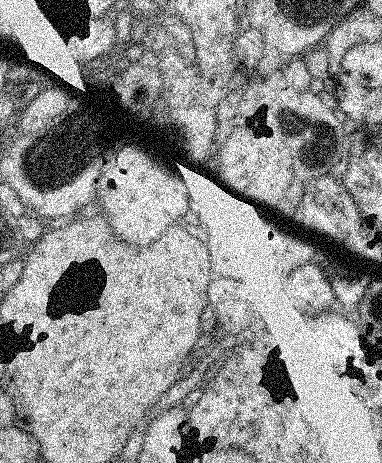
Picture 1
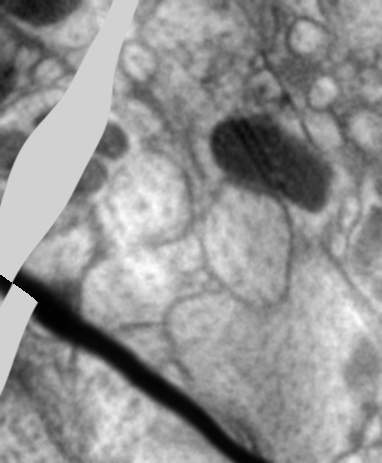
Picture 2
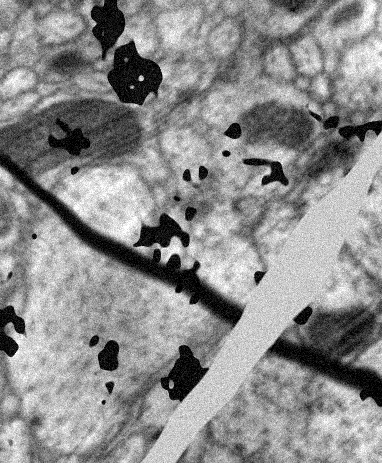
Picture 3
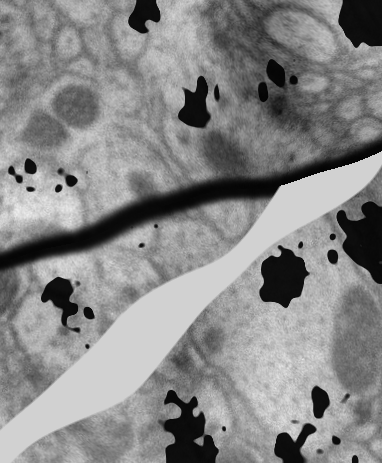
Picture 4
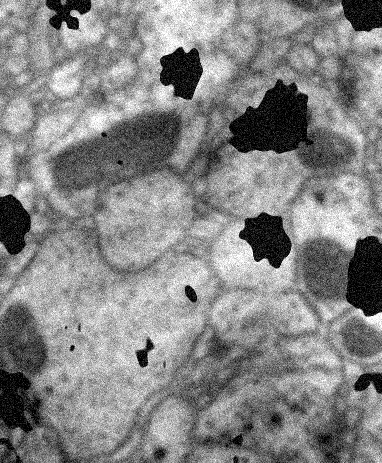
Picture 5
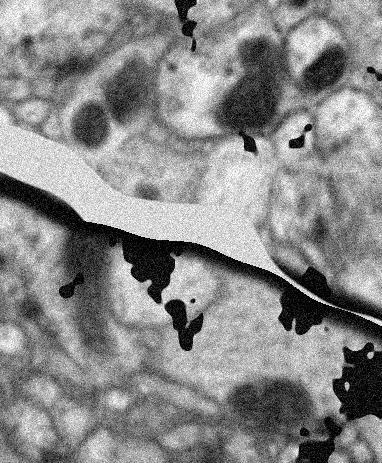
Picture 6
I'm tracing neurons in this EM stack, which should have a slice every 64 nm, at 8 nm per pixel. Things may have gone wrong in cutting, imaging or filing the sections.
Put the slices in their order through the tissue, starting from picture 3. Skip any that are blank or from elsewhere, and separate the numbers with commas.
3, 1, 2, 5, 6, 4

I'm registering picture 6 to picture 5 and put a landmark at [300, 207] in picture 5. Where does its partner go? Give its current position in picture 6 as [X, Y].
[189, 128]

